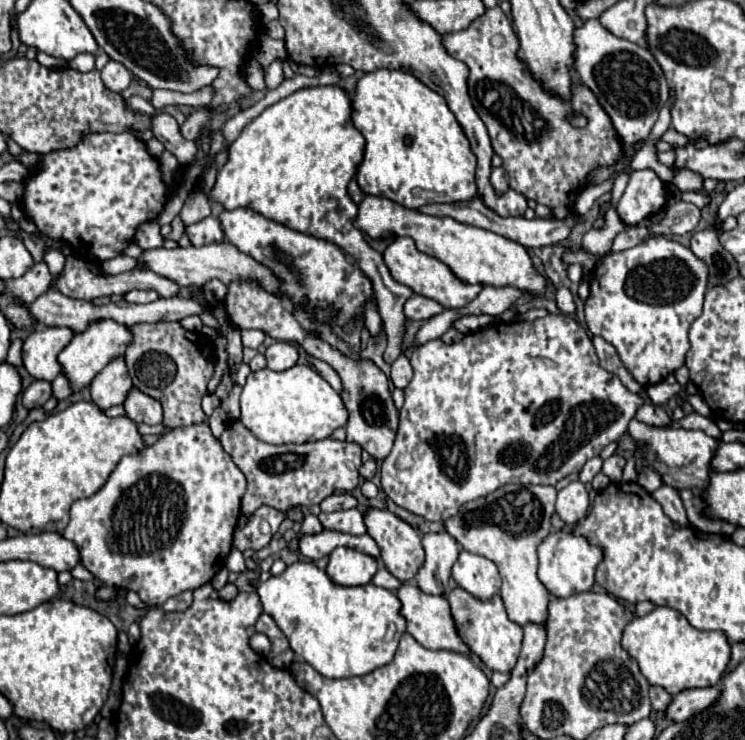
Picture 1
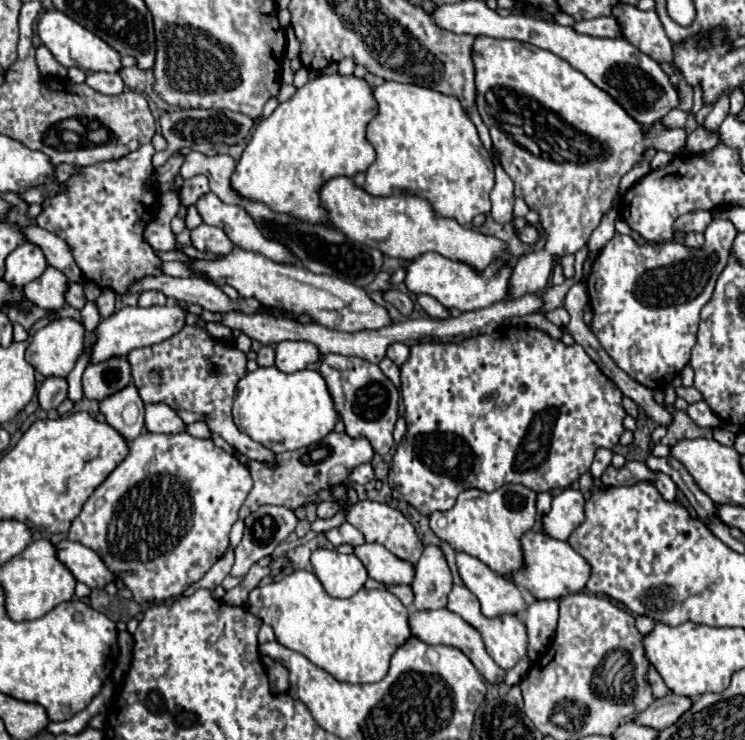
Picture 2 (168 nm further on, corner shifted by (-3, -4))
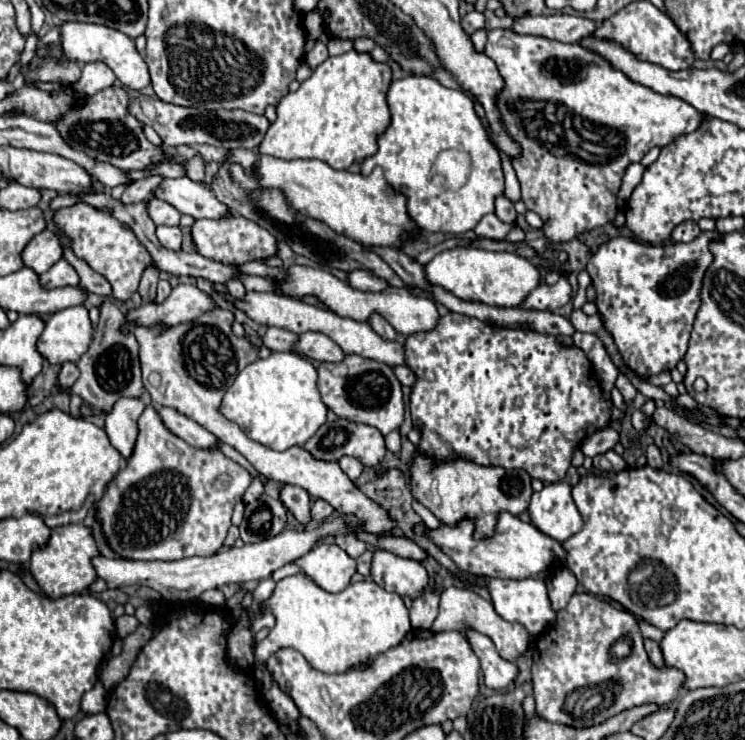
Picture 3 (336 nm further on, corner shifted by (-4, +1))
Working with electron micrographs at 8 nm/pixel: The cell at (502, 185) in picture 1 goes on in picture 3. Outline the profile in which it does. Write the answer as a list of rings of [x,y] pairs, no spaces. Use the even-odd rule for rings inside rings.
[[[499,195],[499,199],[495,199],[495,215],[505,221],[505,223],[513,223],[515,221],[515,207],[513,201],[507,199],[505,195]]]

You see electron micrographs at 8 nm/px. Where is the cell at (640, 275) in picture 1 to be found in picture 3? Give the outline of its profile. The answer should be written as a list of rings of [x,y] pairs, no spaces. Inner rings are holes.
[[[703,231],[691,243],[649,245],[619,235],[603,243],[587,261],[603,327],[613,337],[625,365],[637,375],[651,377],[671,371],[683,361],[701,303],[703,275],[713,259],[709,243],[721,237],[719,231]]]

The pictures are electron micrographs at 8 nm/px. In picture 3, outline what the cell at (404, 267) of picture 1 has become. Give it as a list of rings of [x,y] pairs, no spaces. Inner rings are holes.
[[[455,247],[441,251],[427,265],[427,283],[435,283],[459,299],[471,299],[477,303],[497,307],[517,307],[531,289],[539,285],[539,269],[511,251],[483,251],[477,247]]]

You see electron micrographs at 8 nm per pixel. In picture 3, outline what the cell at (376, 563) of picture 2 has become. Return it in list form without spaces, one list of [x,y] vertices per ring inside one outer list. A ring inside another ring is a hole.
[[[383,549],[373,551],[371,579],[385,591],[409,595],[411,599],[419,597],[429,583],[429,575],[419,561]]]

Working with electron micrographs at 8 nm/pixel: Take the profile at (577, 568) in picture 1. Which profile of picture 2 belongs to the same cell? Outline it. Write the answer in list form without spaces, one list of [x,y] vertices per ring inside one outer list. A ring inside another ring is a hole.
[[[530,530],[520,538],[520,546],[522,546],[522,558],[524,558],[522,566],[516,572],[510,572],[504,576],[510,582],[514,582],[518,588],[528,590],[536,600],[562,598],[562,596],[584,590],[586,580],[590,578],[590,566],[578,552],[574,552],[570,548],[568,542],[554,540],[554,538],[546,536],[544,532]]]

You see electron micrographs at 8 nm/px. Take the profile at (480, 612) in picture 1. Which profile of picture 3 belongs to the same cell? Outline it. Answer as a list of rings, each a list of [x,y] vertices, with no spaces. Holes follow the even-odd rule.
[[[451,585],[451,587],[447,587],[447,589],[441,593],[439,615],[437,615],[437,619],[435,619],[433,627],[431,627],[431,631],[435,631],[435,633],[437,633],[437,631],[455,631],[455,629],[463,629],[463,627],[469,627],[469,629],[475,629],[475,631],[487,635],[487,637],[495,643],[499,655],[501,655],[503,659],[511,661],[511,663],[517,663],[517,659],[519,659],[519,657],[527,651],[527,647],[529,647],[529,631],[527,631],[521,623],[511,623],[511,621],[501,619],[501,617],[493,611],[493,605],[491,605],[487,599],[479,597],[477,593],[473,593],[473,591],[465,589],[465,587],[455,587],[455,585]]]

